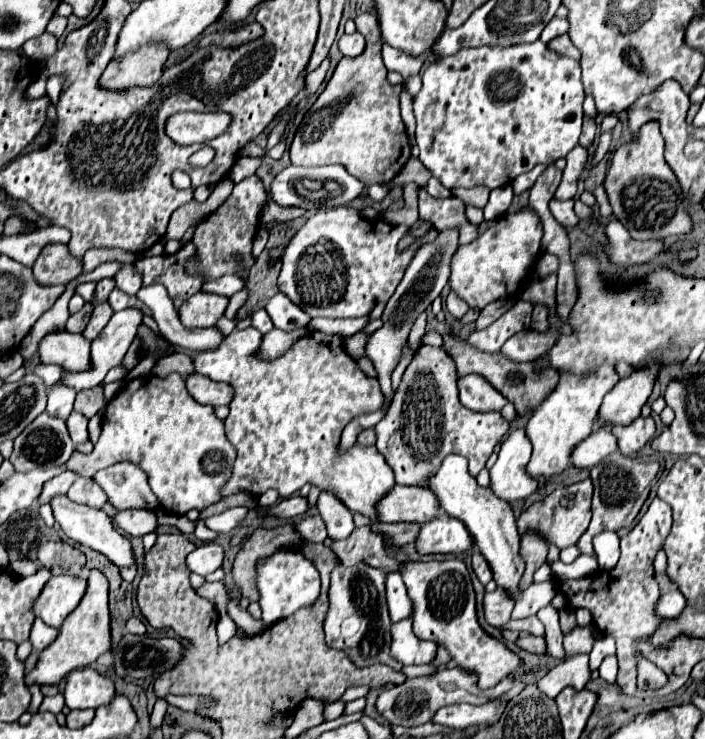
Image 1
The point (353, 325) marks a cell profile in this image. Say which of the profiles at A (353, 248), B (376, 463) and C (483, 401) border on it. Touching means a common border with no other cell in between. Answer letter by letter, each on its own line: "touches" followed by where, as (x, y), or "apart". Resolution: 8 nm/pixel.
A: touches (339, 318)
B: touches (325, 333)
C: apart

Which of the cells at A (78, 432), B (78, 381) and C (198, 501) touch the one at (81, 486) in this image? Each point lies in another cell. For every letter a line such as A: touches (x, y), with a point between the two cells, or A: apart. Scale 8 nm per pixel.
A: apart
B: apart
C: touches (85, 477)

